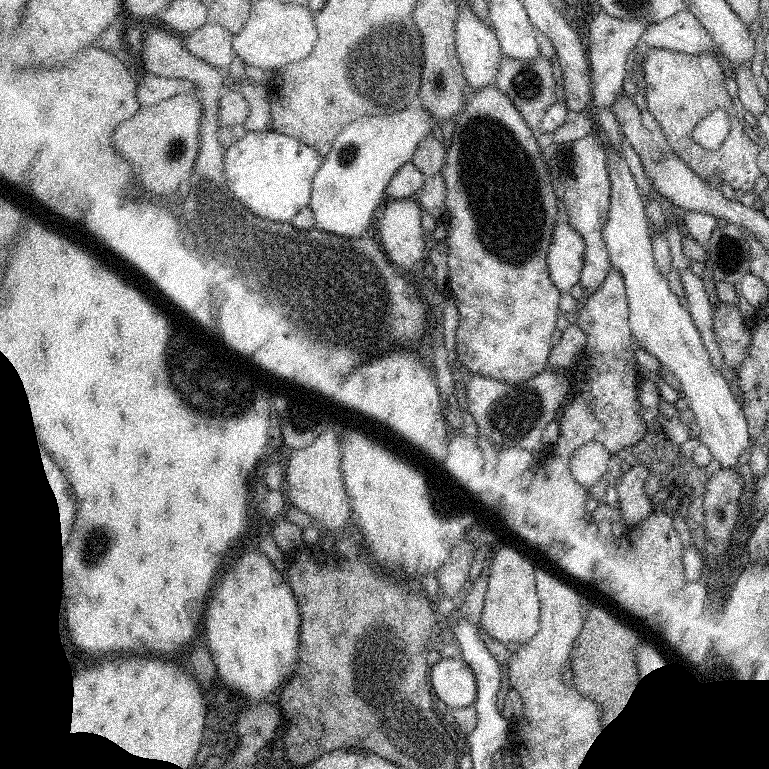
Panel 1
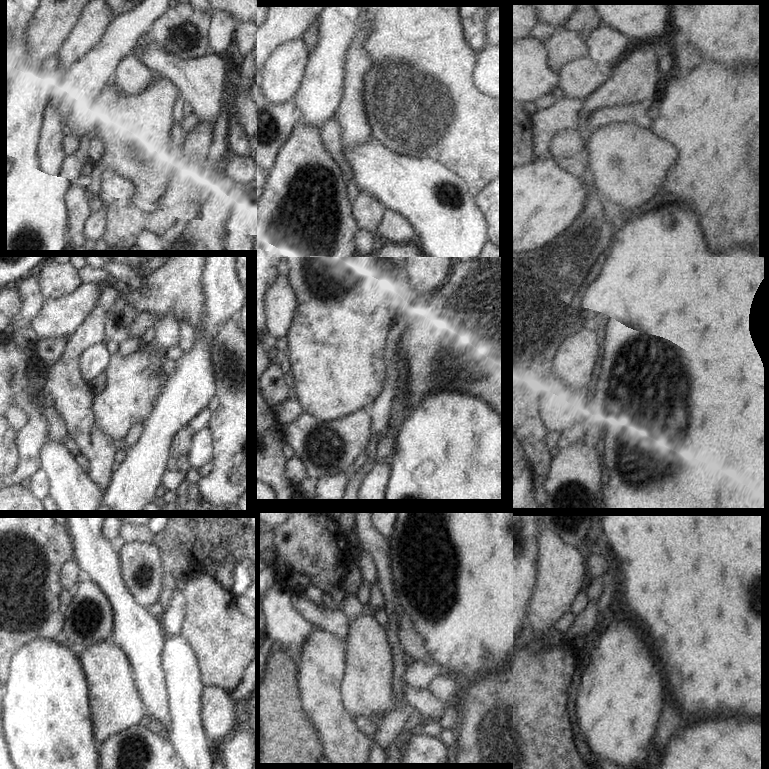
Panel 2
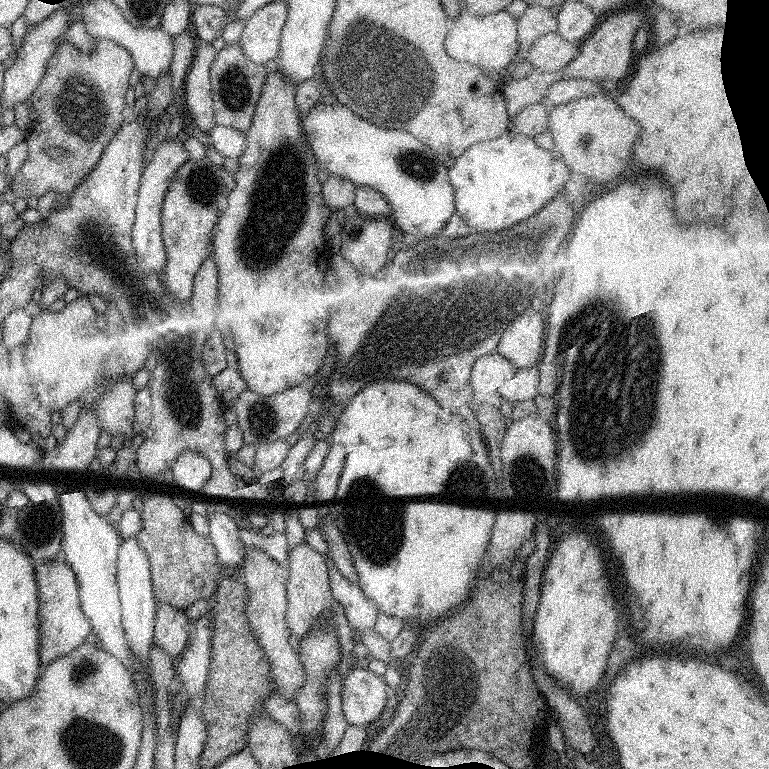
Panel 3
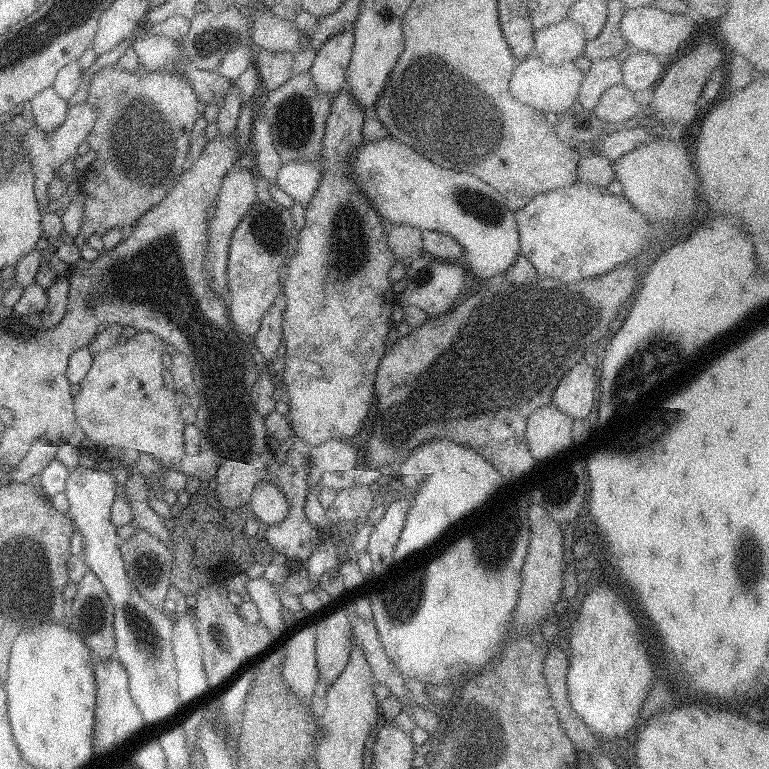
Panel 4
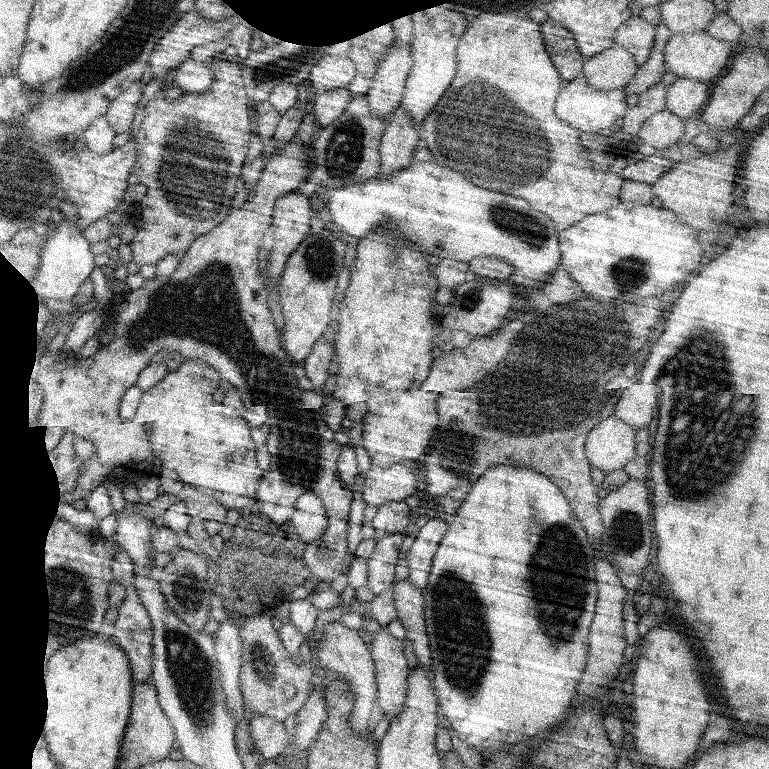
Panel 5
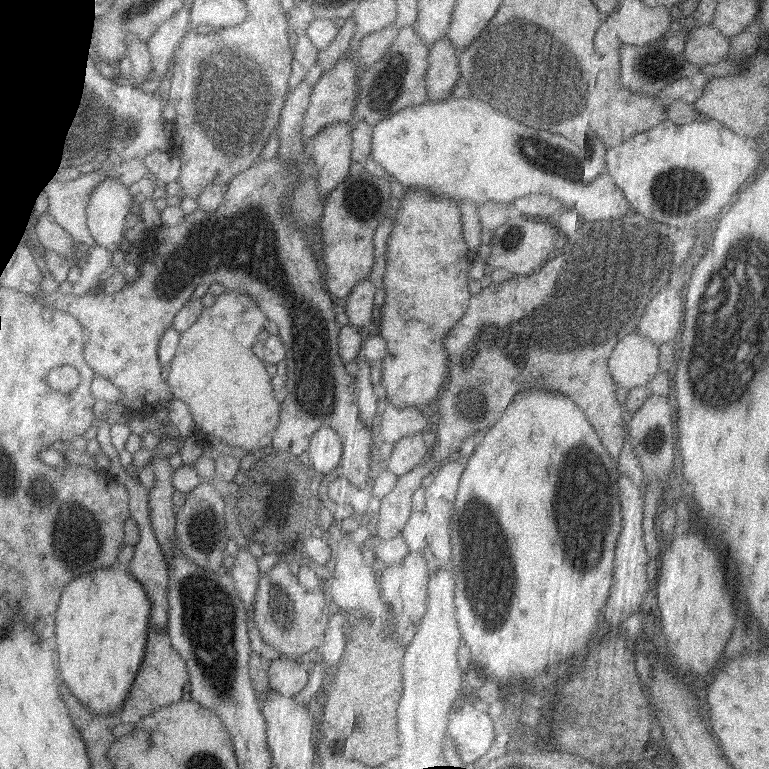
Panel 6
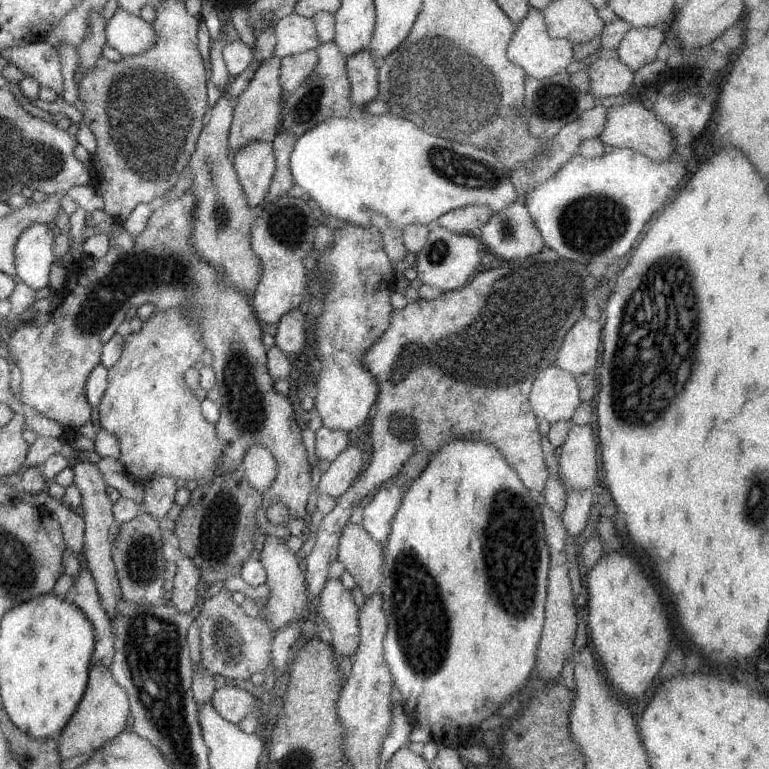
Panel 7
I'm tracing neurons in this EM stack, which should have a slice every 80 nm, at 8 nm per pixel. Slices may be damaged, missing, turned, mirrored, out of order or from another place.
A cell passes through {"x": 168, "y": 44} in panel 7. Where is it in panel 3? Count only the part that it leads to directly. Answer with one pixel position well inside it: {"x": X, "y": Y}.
{"x": 79, "y": 102}

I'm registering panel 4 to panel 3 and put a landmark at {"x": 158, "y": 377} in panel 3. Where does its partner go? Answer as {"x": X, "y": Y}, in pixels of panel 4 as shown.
{"x": 203, "y": 418}

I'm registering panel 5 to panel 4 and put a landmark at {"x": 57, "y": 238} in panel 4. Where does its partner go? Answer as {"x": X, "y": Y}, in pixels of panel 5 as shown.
{"x": 106, "y": 271}

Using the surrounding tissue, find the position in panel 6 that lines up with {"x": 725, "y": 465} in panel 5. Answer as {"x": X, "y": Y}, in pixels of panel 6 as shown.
{"x": 747, "y": 385}

